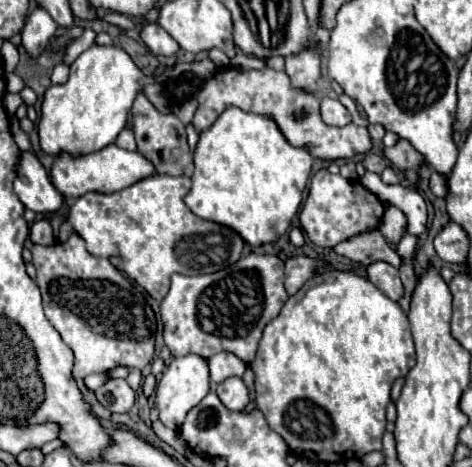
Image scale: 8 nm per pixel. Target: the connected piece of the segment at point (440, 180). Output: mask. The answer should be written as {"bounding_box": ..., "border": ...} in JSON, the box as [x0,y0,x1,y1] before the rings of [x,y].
{"bounding_box":[428,173,446,197],"border":[[[432,173],[432,175],[430,175],[428,185],[430,185],[430,191],[432,191],[436,197],[446,197],[446,187],[444,187],[444,183],[446,183],[446,179],[444,179],[440,173]]]}

